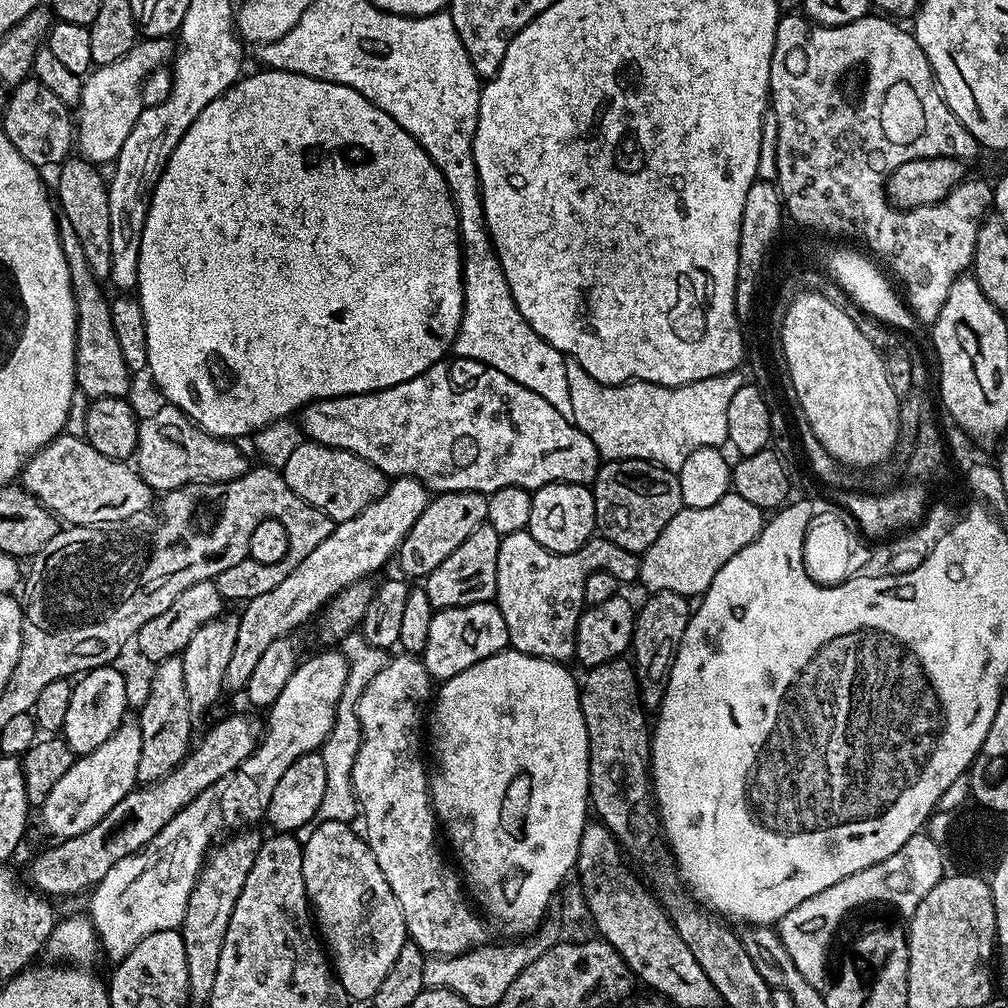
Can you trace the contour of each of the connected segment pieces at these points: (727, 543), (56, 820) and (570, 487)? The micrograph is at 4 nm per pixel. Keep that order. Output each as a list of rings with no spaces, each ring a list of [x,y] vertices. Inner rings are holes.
[[[729,490],[712,506],[705,508],[680,509],[670,522],[666,522],[662,534],[650,542],[650,546],[640,556],[641,585],[648,587],[649,593],[673,592],[679,596],[699,598],[714,582],[714,574],[738,554],[763,530],[766,523],[765,509],[746,502],[736,492]]]
[[[136,722],[121,724],[110,738],[106,738],[106,742],[102,742],[102,746],[98,746],[98,750],[75,757],[70,770],[62,774],[54,790],[46,794],[46,802],[39,805],[38,812],[45,830],[56,836],[52,838],[57,841],[69,840],[90,830],[94,822],[106,818],[106,814],[110,814],[110,810],[114,810],[114,806],[118,806],[118,802],[137,787],[138,758],[142,758],[142,734]]]
[[[547,484],[531,493],[530,518],[526,530],[546,550],[570,554],[591,540],[597,531],[596,497],[591,487],[583,484]]]

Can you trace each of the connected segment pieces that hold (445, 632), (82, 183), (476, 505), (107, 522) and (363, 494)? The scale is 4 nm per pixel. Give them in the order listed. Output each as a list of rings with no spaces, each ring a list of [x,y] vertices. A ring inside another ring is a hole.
[[[495,603],[442,608],[432,613],[430,638],[426,638],[422,659],[433,681],[443,682],[454,678],[454,674],[462,674],[474,662],[482,662],[508,647],[506,622]]]
[[[65,160],[55,173],[57,176],[54,196],[63,219],[68,220],[70,226],[74,226],[74,234],[78,234],[78,242],[82,242],[82,251],[86,254],[86,262],[90,262],[90,270],[97,280],[104,282],[110,274],[110,198],[108,180],[105,173],[103,176],[100,172],[103,171],[89,160]]]
[[[438,492],[429,499],[426,510],[418,514],[418,522],[410,526],[410,534],[400,544],[398,561],[405,577],[420,576],[427,578],[478,526],[488,523],[487,504],[489,497],[483,492]]]
[[[61,434],[24,465],[23,487],[68,526],[120,526],[152,504],[154,493],[131,463],[98,454],[87,440]]]
[[[302,442],[298,450],[286,458],[282,473],[286,485],[294,490],[294,494],[298,494],[306,503],[317,507],[335,522],[362,514],[362,510],[374,503],[390,483],[389,477],[366,462],[366,458],[358,458],[358,454],[350,454],[341,448],[311,442]]]

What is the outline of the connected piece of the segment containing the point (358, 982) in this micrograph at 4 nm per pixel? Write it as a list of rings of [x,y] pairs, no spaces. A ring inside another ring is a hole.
[[[322,822],[307,833],[308,841],[305,839],[302,844],[302,878],[306,882],[315,927],[322,937],[337,980],[353,1001],[368,1002],[378,986],[382,986],[382,978],[390,974],[390,966],[394,966],[394,958],[398,958],[398,950],[402,950],[406,942],[406,933],[402,906],[398,906],[398,898],[394,898],[394,890],[390,890],[390,882],[386,882],[386,874],[378,870],[378,862],[368,849],[367,839],[352,827],[351,823]]]

